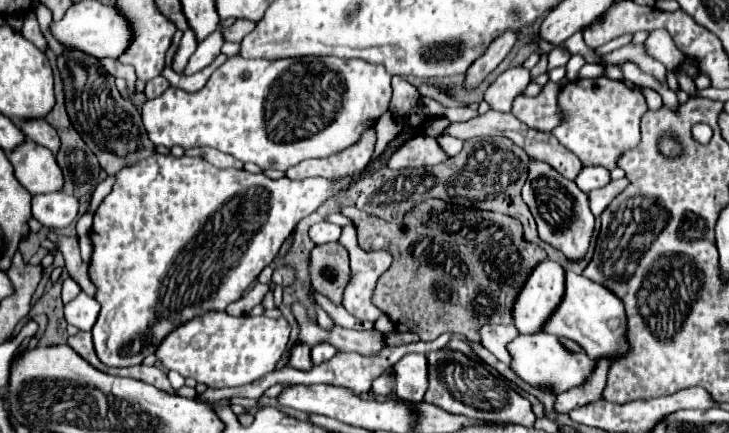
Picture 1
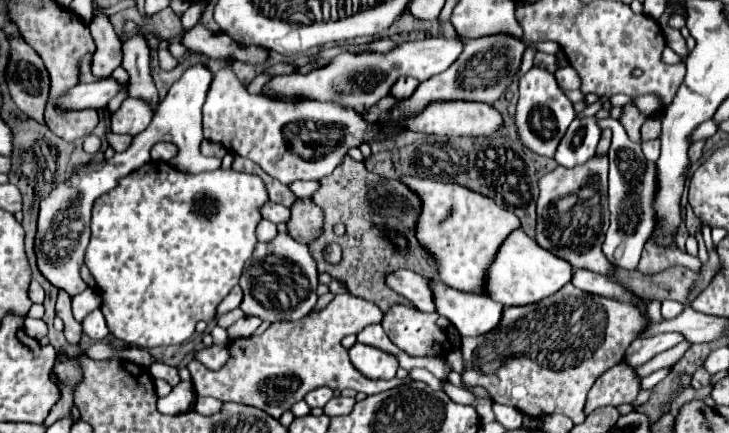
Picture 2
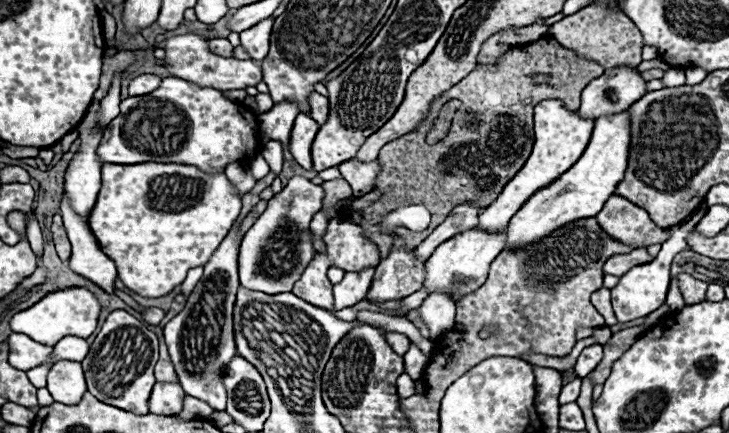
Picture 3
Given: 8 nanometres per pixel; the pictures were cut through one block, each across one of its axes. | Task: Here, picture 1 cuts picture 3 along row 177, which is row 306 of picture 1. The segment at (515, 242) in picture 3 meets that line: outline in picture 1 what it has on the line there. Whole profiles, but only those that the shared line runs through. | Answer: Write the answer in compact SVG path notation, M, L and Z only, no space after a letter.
M566 272L566 294L562 306L558 306L554 318L546 322L544 330L558 338L568 338L576 342L594 360L598 358L620 360L630 352L628 322L622 300L618 300L618 296L612 294L602 284L596 284L576 272Z

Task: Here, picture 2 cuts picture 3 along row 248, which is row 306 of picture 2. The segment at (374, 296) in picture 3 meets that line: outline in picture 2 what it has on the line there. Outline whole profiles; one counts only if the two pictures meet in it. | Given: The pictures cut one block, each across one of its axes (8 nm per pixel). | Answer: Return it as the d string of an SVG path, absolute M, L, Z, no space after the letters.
M394 304L382 318L388 338L410 356L444 356L450 348L446 332L436 326L438 314Z

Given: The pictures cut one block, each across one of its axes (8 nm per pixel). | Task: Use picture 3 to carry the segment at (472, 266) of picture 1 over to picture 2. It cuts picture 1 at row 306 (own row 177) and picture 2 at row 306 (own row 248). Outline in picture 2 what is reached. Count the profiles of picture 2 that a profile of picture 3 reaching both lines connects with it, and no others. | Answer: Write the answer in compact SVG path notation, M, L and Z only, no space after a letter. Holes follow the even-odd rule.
M348 156L342 160L342 166L318 182L320 188L312 200L324 212L324 230L312 244L308 244L308 248L320 274L326 272L336 280L344 280L350 294L378 304L382 312L394 304L406 304L402 296L386 288L386 272L406 268L422 276L438 276L436 264L414 236L416 218L420 214L420 200L400 180L384 180L378 174L368 172L362 162L356 162ZM338 222L346 226L344 236L336 236L332 232L332 226ZM328 242L338 242L342 246L342 262L336 266L322 258L324 246Z

